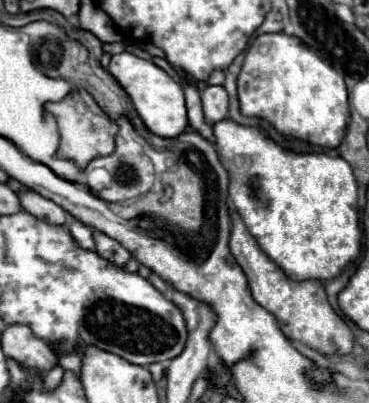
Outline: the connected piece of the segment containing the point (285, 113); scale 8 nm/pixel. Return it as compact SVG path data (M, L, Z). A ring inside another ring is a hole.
M284 32L260 34L252 42L238 76L238 100L244 116L264 118L284 136L322 148L336 148L342 142L350 114L346 84L340 72L302 40Z

